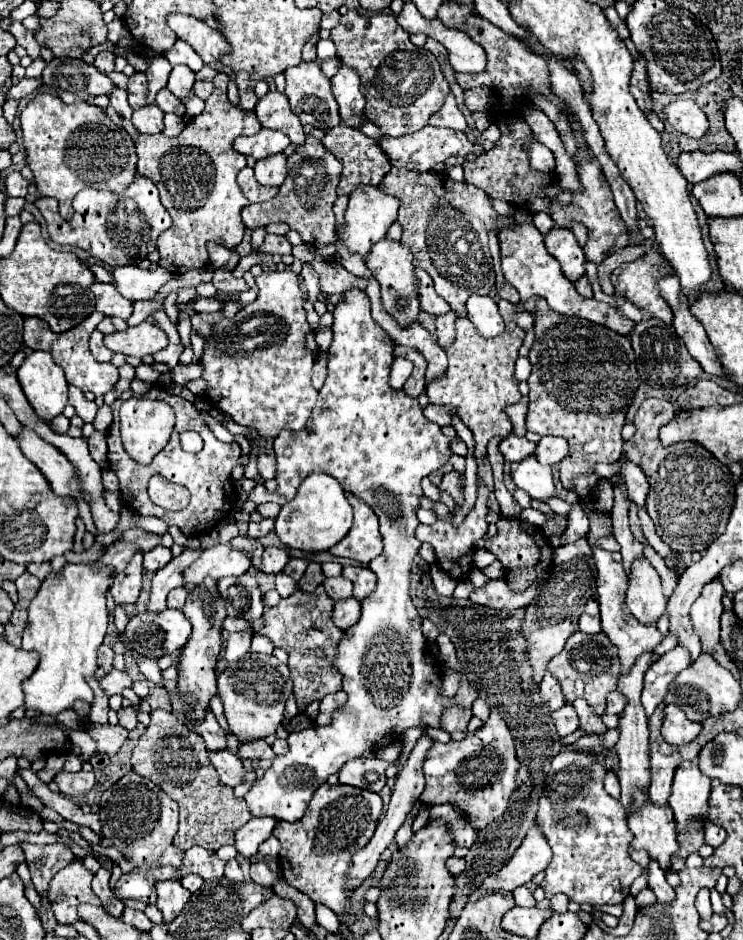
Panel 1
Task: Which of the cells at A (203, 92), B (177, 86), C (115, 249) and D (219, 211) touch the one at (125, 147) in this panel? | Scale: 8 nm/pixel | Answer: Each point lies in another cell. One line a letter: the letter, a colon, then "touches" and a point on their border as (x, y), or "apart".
A: apart
B: apart
C: touches (82, 190)
D: touches (136, 155)

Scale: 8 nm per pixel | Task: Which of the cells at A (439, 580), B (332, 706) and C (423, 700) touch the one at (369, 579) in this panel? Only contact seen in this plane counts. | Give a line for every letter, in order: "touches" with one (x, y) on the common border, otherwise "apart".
A: apart
B: apart
C: touches (375, 585)

